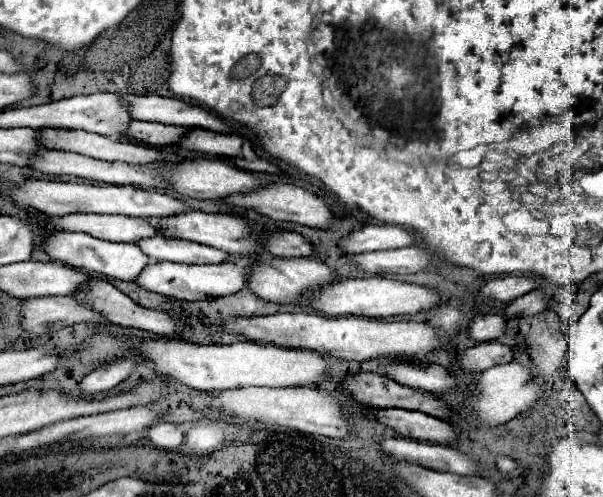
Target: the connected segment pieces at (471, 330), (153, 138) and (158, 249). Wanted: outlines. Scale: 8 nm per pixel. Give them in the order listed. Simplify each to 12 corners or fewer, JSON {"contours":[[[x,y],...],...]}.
{"contours":[[[474,316],[466,328],[476,342],[490,342],[504,334],[500,316]],[[128,124],[124,136],[146,146],[176,144],[184,126]],[[162,236],[136,246],[156,262],[220,264],[226,252]]]}

